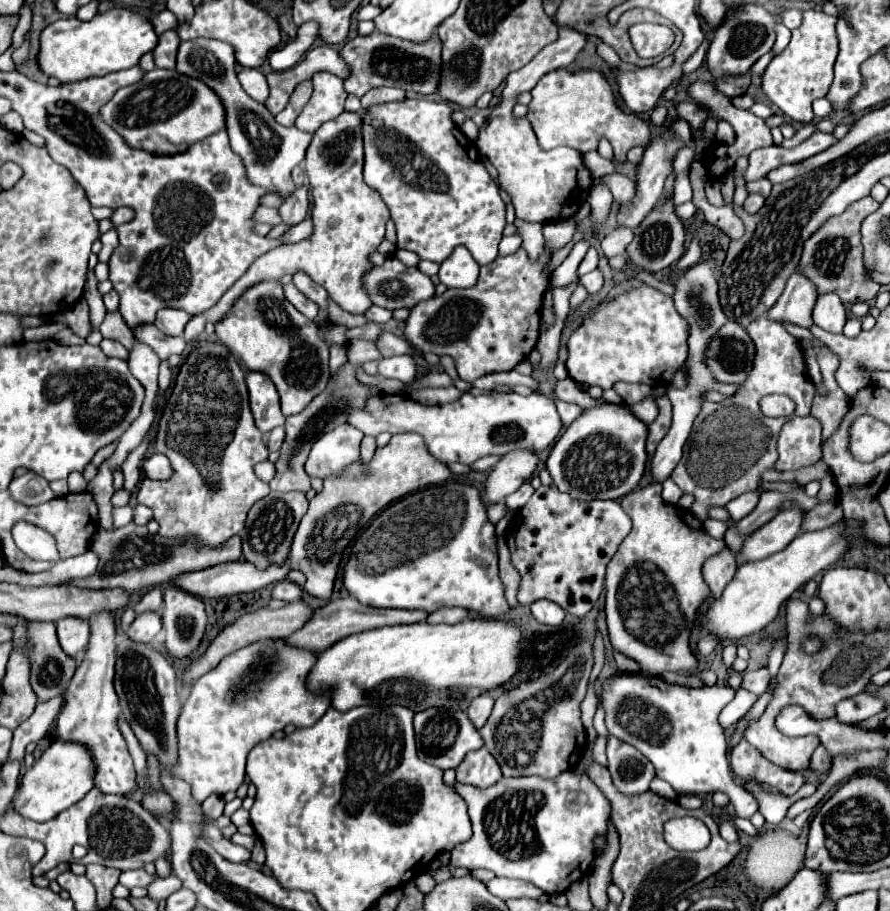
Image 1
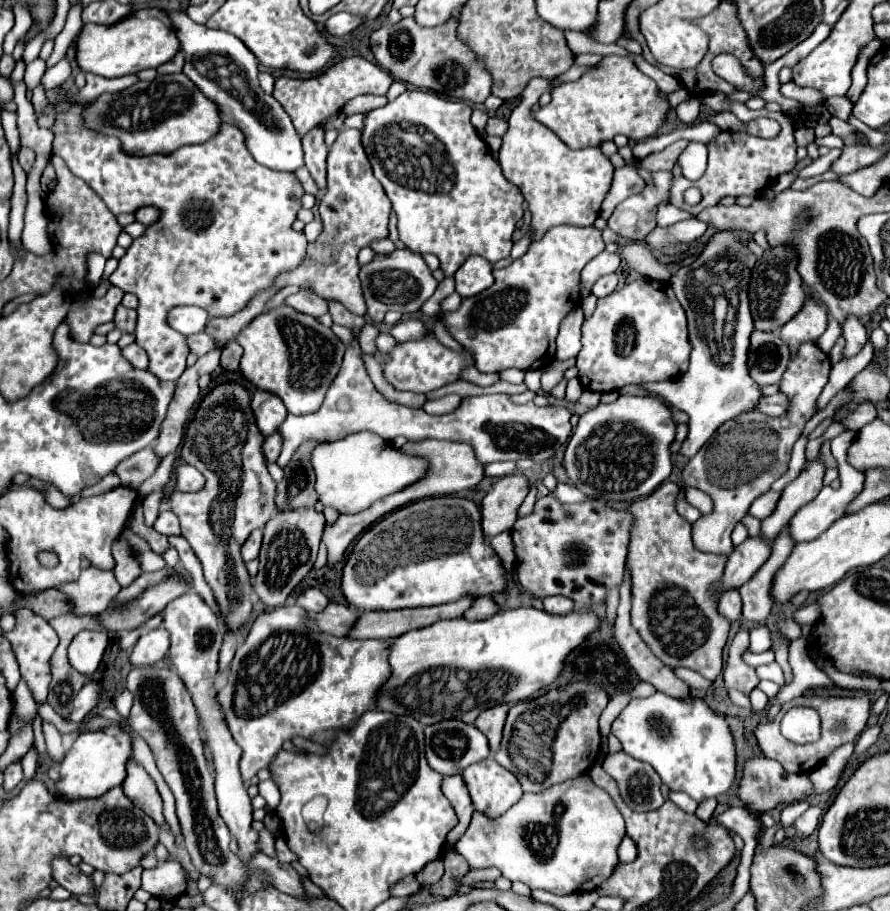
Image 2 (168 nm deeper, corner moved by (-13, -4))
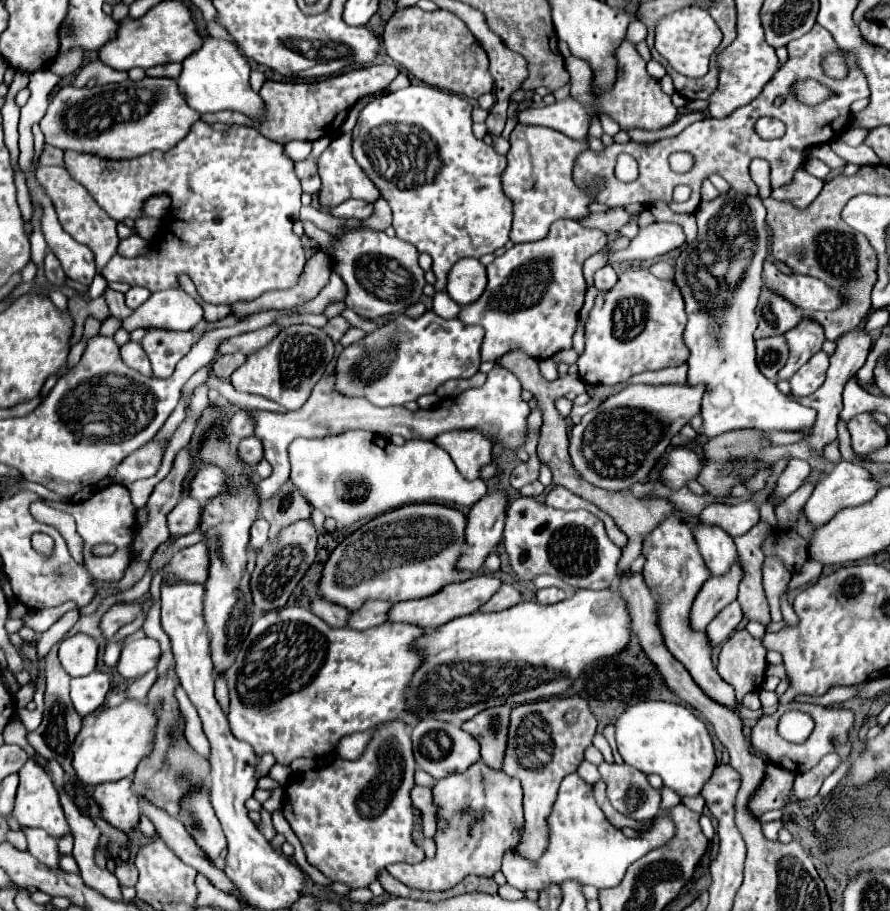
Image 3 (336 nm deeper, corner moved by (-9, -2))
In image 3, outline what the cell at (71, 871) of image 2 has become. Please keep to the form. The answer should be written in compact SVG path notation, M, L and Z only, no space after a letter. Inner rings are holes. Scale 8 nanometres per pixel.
M24 829L26 839L28 839L28 851L46 867L50 869L60 869L58 867L58 841L42 829Z

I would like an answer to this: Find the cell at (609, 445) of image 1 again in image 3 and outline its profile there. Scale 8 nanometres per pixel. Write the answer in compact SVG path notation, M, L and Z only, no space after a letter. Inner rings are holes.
M628 385L572 427L568 447L572 465L584 481L600 489L628 491L634 483L644 483L670 439L700 413L702 395L702 385Z

